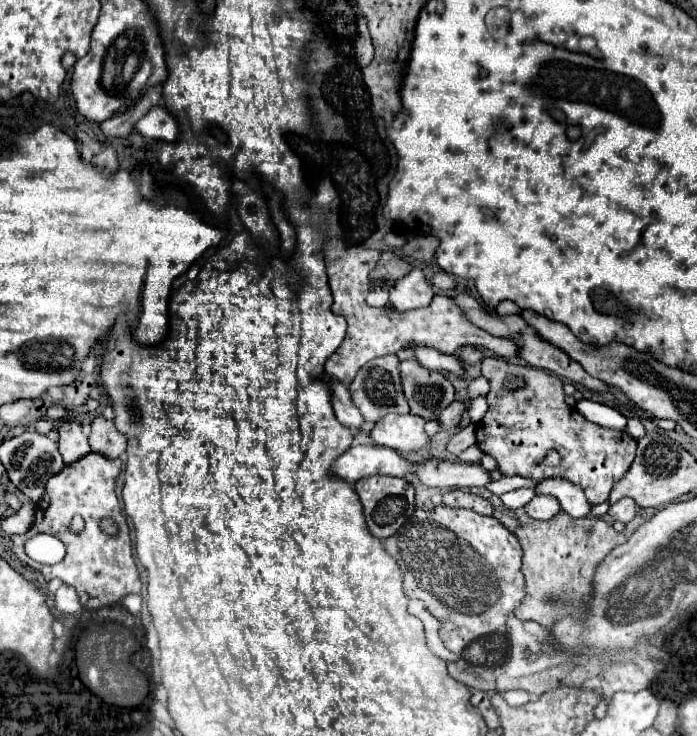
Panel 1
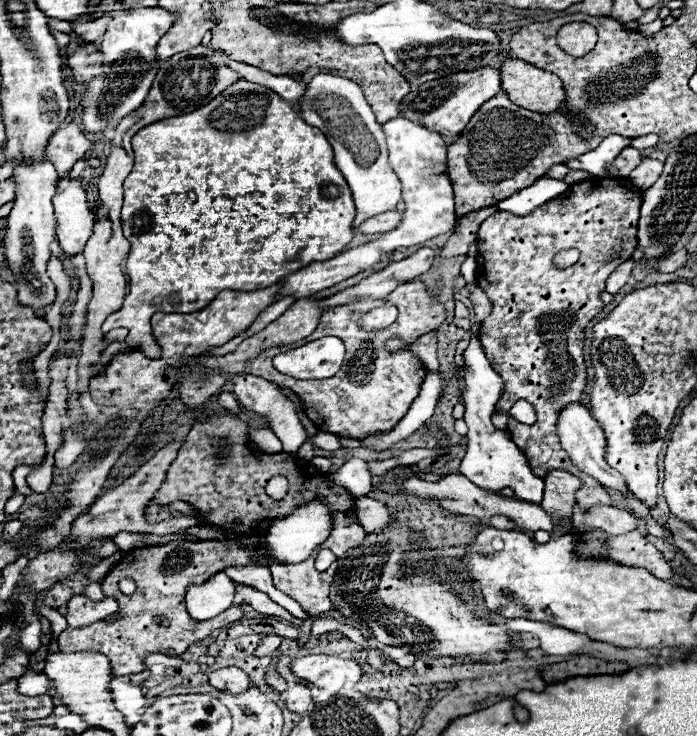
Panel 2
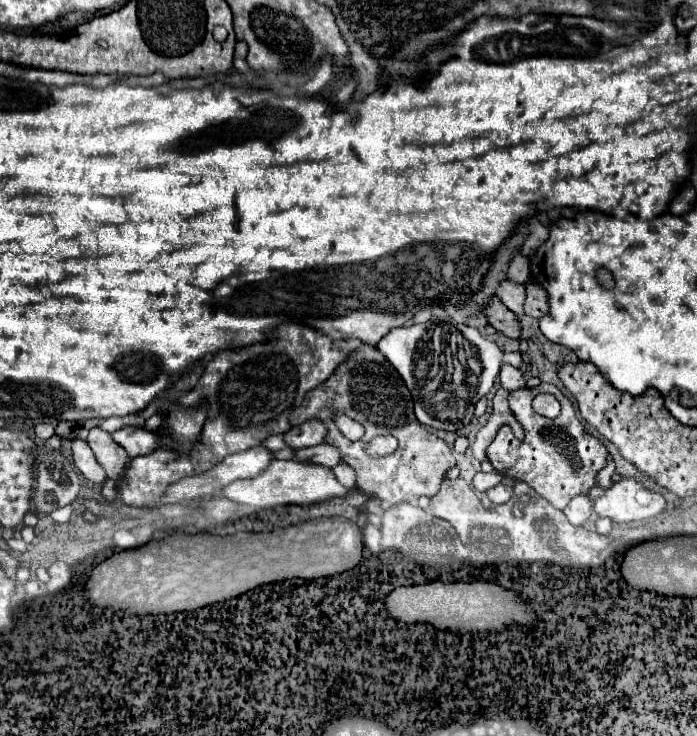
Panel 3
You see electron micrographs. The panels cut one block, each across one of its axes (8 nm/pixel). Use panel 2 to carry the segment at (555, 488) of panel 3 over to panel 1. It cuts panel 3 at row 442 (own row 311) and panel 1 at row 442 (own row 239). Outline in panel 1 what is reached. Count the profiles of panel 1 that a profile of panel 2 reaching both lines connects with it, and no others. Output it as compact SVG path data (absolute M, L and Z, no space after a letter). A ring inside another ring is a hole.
M490 356L490 358L482 360L482 376L490 380L490 392L486 396L490 408L488 408L486 416L480 420L480 424L476 424L476 438L478 438L478 448L498 462L498 470L504 476L524 476L534 482L542 482L546 478L564 478L572 484L578 484L584 490L590 504L608 502L610 490L628 472L628 466L632 466L632 458L636 454L636 440L628 432L602 428L602 426L586 420L578 410L570 408L564 400L566 394L562 388L562 380L554 374L548 374L548 372L542 372L536 368L524 368L520 364L510 364L504 358ZM508 378L522 378L526 382L526 386L508 390L504 386ZM550 448L560 452L560 456L562 456L560 466L546 466L542 462L544 452Z

